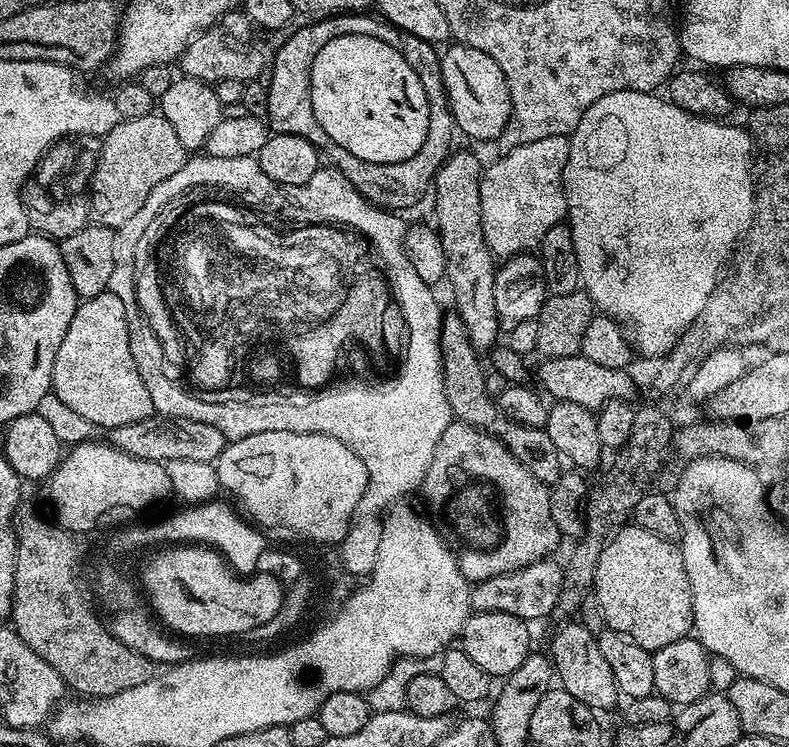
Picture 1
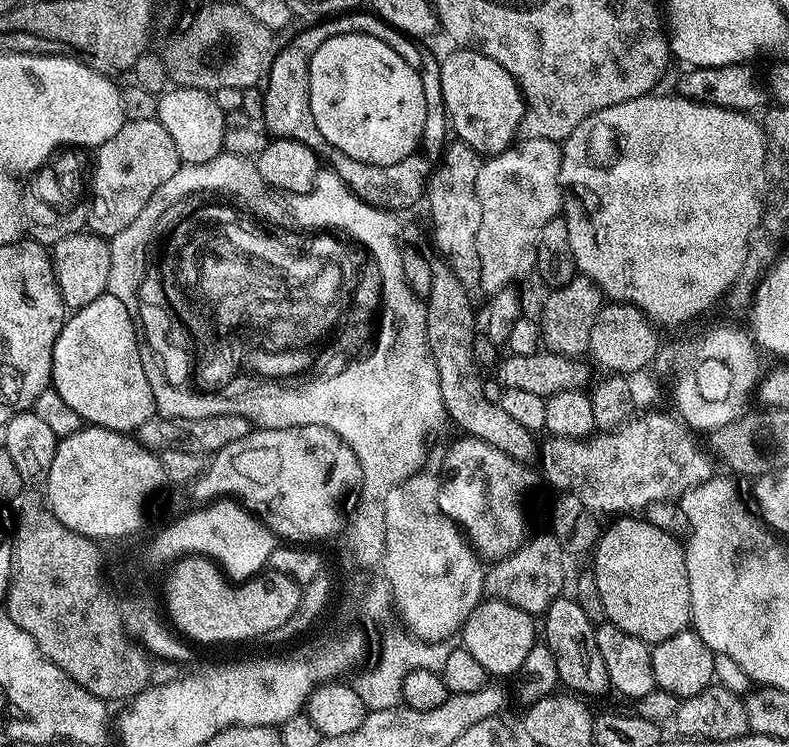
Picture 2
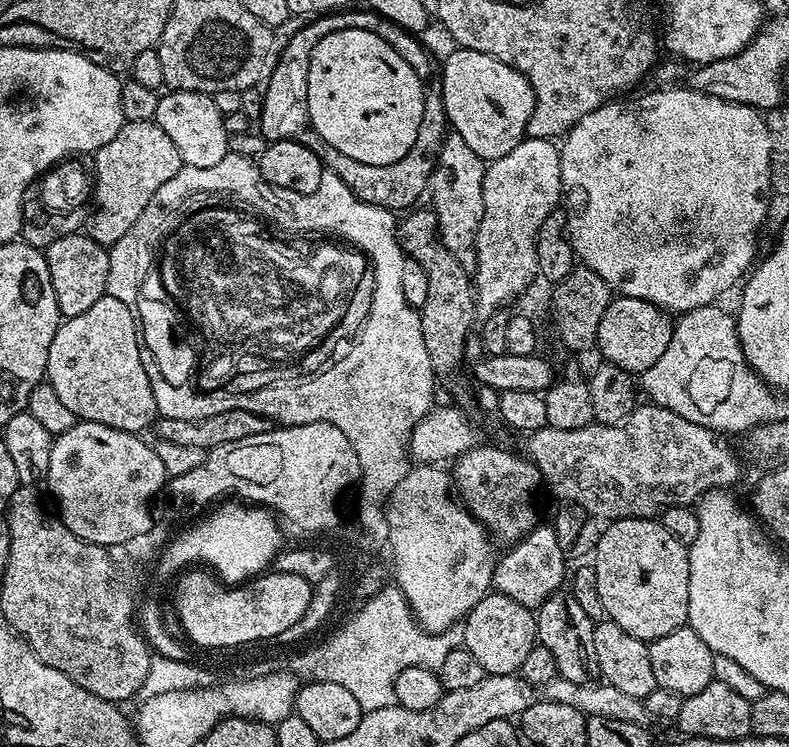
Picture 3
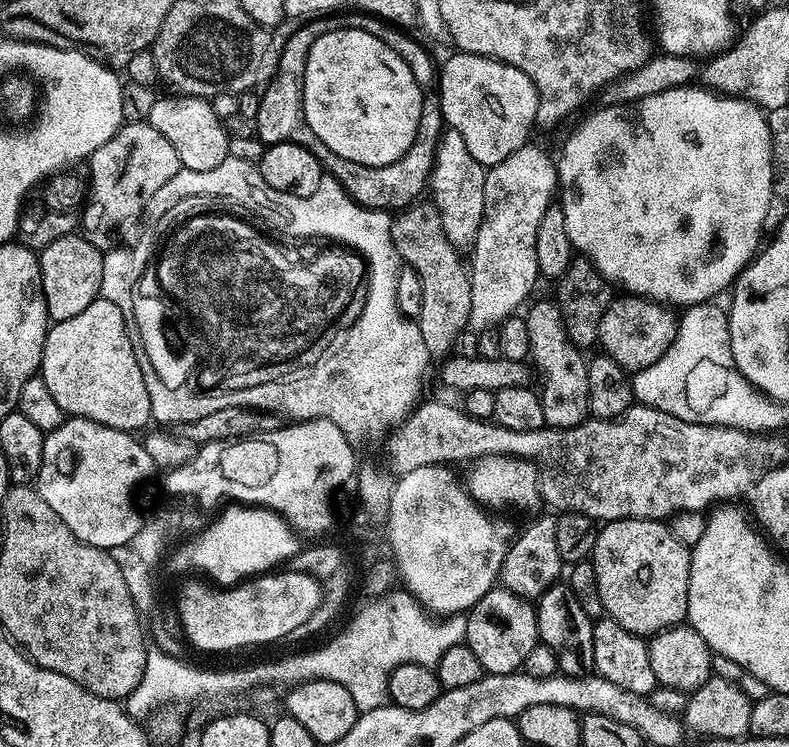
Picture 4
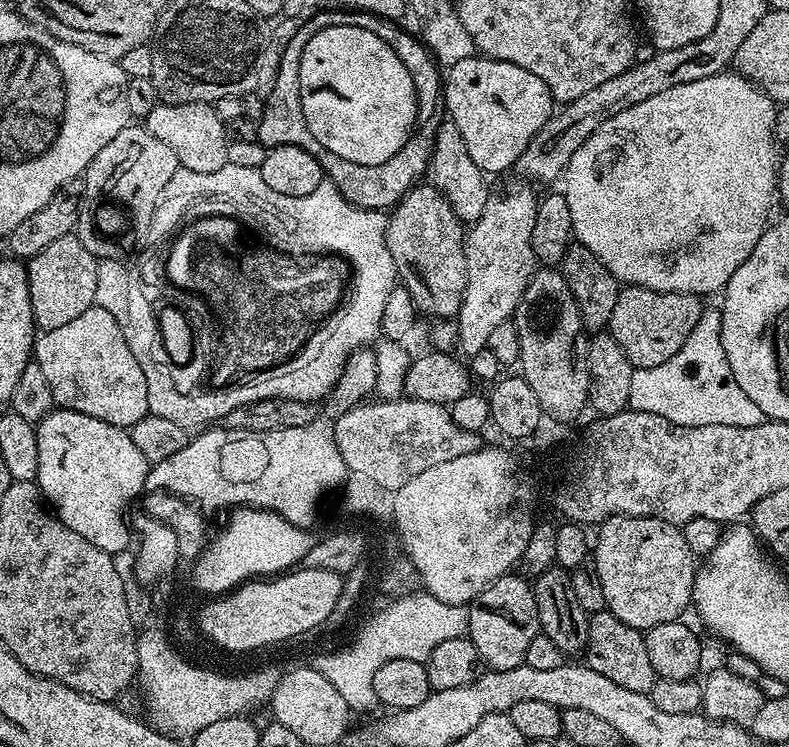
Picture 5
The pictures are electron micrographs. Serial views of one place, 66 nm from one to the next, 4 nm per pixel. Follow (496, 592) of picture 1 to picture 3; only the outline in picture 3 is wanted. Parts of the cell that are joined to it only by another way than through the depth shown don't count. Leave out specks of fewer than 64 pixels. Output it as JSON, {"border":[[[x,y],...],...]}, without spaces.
{"border":[[[551,526],[534,528],[511,545],[505,556],[501,555],[497,559],[496,569],[492,572],[492,588],[506,598],[514,598],[514,602],[522,602],[522,606],[536,610],[546,602],[546,598],[565,587],[566,558],[558,546],[558,534]]]}

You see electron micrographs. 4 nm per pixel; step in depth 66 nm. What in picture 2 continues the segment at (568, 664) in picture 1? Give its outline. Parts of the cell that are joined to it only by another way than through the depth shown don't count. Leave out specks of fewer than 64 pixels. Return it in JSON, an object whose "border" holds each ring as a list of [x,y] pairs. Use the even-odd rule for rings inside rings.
{"border":[[[561,598],[550,605],[542,616],[542,640],[548,645],[550,654],[554,654],[554,662],[558,666],[560,684],[569,693],[581,697],[600,696],[609,691],[606,662],[602,662],[602,654],[598,651],[596,628],[586,618],[582,606],[574,598]],[[544,620],[544,624],[543,624]]]}

